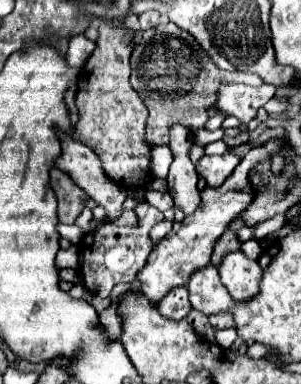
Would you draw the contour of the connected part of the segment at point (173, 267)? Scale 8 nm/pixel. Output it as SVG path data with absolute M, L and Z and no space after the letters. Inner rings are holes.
M271 140L261 148L253 148L249 150L249 154L241 160L241 164L235 168L235 172L227 178L227 182L223 182L217 188L205 188L201 192L201 206L191 214L185 216L183 222L175 222L173 230L153 248L153 252L149 254L149 262L137 272L137 280L141 282L139 292L149 298L149 302L159 304L161 298L177 288L177 286L185 286L193 274L193 270L201 270L201 266L207 266L213 254L213 246L219 240L219 236L227 230L227 226L231 224L231 220L249 206L249 202L253 200L253 188L247 182L247 174L253 166L257 166L259 162L271 158L271 170L273 172L281 172L283 170L283 162L281 156L277 156L279 146L285 144L283 140Z

